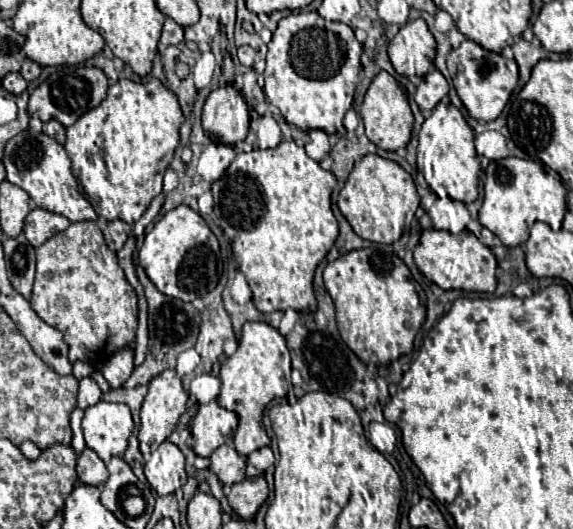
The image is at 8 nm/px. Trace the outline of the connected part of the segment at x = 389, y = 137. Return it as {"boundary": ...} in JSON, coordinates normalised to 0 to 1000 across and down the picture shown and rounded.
{"boundary":[[[663,132],[660,144],[642,163],[642,174],[639,174],[632,204],[628,204],[628,219],[632,219],[632,231],[639,238],[639,257],[660,280],[695,284],[695,280],[712,272],[716,253],[719,253],[719,238],[723,238],[723,219],[719,219],[709,174],[691,155],[691,147],[681,144],[674,132]]]}

